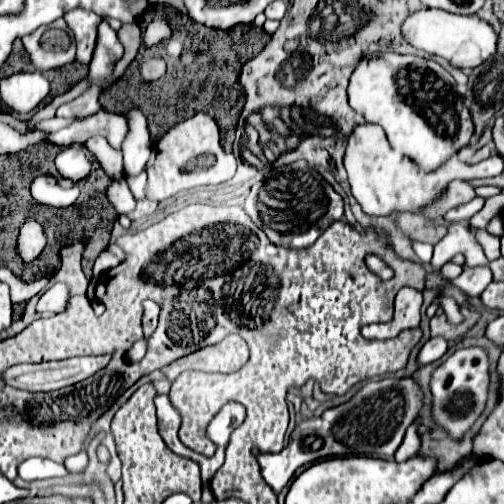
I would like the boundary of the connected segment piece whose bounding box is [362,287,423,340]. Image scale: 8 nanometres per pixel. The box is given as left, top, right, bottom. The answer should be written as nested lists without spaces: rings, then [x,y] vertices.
[[[410,287],[401,288],[394,300],[394,318],[386,324],[364,326],[364,338],[394,338],[400,330],[418,328],[422,304],[422,291]]]

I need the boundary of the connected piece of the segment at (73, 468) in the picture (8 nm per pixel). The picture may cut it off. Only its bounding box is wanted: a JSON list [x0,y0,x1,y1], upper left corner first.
[64,452,88,472]

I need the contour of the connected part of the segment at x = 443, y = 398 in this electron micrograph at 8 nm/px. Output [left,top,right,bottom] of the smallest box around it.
[430,348,488,440]

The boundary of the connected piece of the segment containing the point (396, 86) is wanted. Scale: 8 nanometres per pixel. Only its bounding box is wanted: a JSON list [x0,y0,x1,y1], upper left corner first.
[348,52,474,172]

